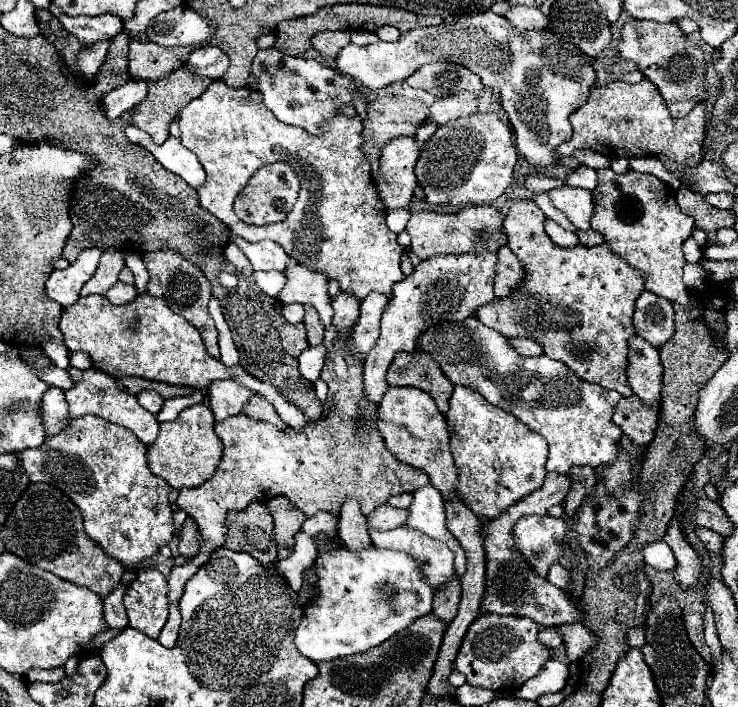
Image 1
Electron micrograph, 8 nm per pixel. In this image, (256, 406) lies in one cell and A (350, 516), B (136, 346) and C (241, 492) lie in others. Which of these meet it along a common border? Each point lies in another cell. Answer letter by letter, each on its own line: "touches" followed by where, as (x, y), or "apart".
A: apart
B: touches (272, 405)
C: touches (263, 420)

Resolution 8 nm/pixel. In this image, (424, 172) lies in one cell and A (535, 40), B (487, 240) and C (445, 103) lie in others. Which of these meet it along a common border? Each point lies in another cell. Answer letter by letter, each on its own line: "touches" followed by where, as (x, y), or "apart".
A: touches (513, 137)
B: touches (469, 204)
C: touches (458, 118)

